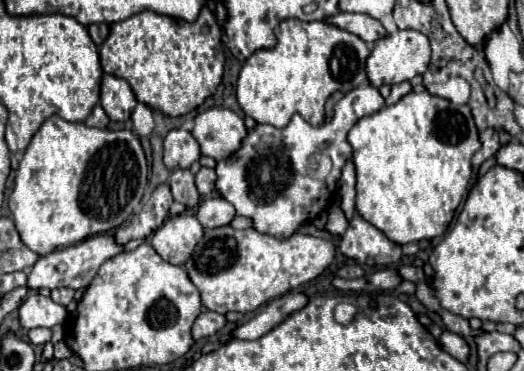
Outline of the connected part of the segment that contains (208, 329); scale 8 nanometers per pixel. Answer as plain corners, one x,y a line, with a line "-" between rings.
202,311
192,325
192,339
198,341
202,337
210,337
210,335
218,333
224,325
226,325
224,315
214,313
214,311

